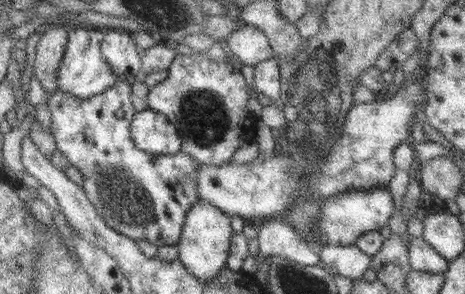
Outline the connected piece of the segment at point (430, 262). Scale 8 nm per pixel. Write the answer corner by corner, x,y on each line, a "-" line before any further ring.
410,237
407,248
410,269
430,273
446,271
449,261
432,249
421,237

